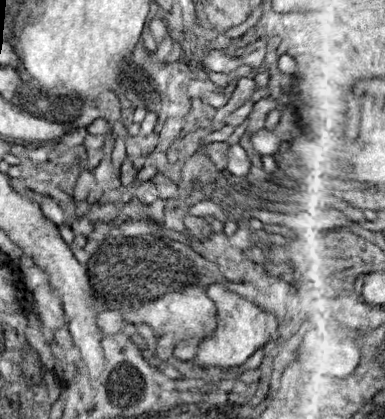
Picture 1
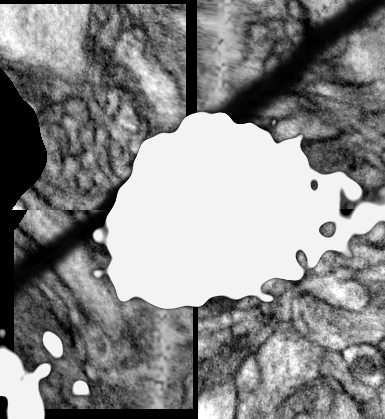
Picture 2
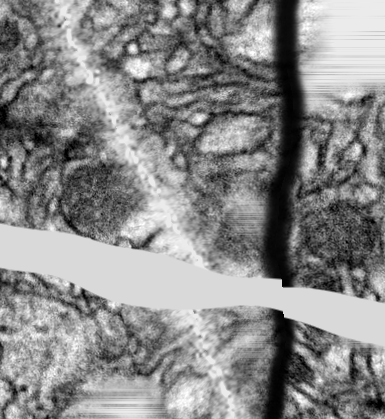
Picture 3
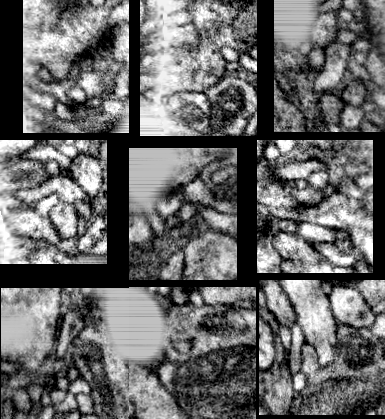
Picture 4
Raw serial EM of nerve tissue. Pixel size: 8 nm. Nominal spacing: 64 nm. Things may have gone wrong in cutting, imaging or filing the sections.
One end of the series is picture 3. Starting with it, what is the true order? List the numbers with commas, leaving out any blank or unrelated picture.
3, 1, 2, 4

